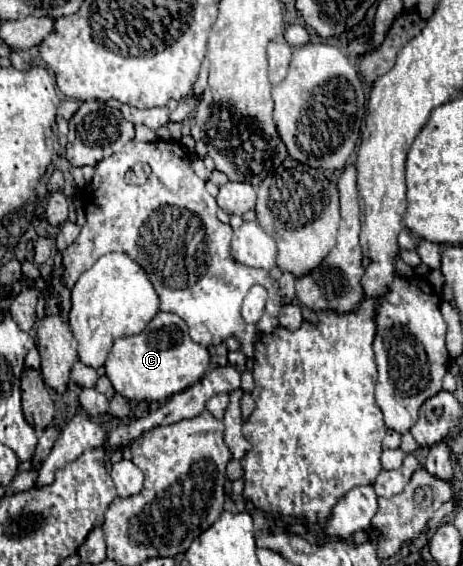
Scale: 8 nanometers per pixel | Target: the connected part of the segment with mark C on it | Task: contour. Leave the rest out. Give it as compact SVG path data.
M160 311L142 333L116 339L104 367L106 377L122 397L152 403L164 401L200 381L210 363L226 365L226 359L210 357L206 347L190 339L188 325L178 315Z

